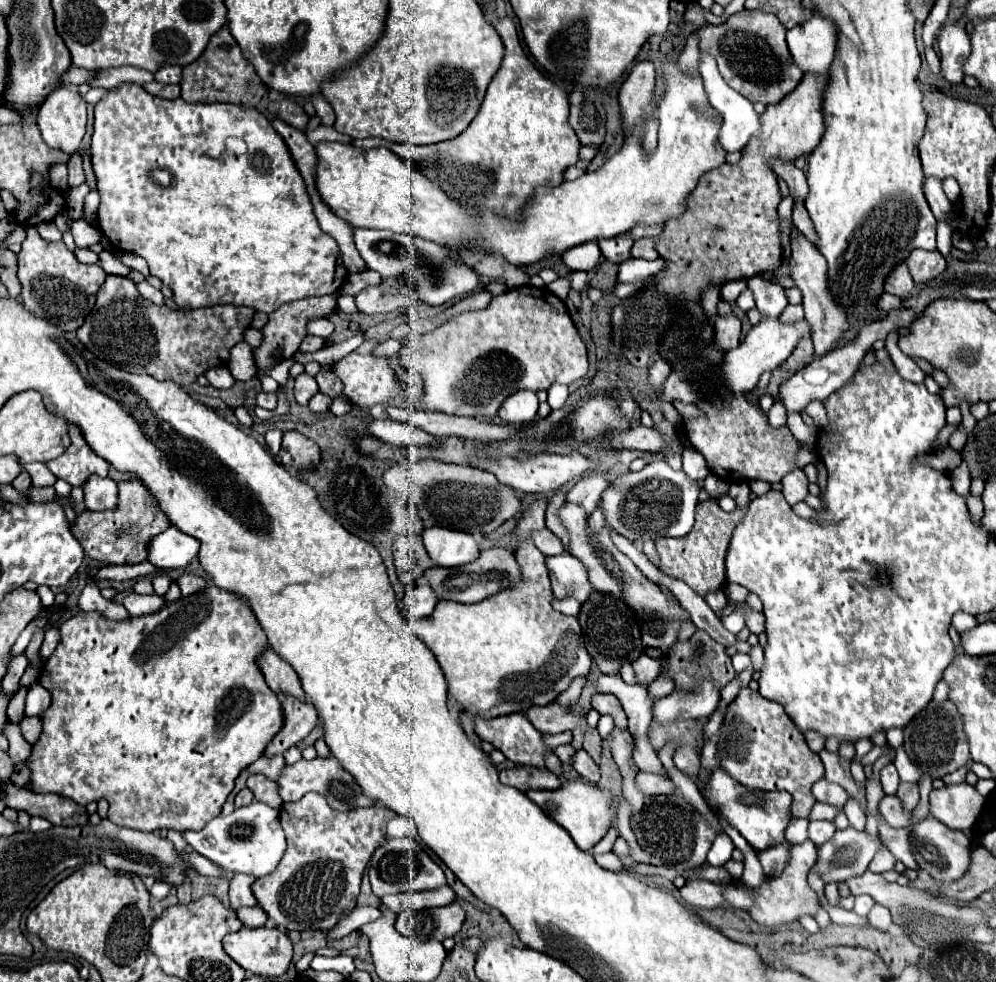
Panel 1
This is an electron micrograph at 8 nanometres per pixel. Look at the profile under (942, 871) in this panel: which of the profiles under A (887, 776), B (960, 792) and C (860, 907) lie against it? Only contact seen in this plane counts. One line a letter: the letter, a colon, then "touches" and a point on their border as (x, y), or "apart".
A: apart
B: touches (946, 824)
C: apart

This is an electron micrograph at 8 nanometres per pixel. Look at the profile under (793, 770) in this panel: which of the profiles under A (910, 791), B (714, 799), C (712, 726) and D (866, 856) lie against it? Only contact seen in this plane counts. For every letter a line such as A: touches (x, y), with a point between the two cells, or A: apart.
A: apart
B: touches (758, 788)
C: touches (723, 722)
D: apart

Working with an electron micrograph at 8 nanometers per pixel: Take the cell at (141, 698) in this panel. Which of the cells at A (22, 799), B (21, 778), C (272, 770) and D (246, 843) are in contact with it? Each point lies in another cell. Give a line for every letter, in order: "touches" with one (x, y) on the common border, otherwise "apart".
A: touches (57, 794)
B: touches (30, 773)
C: touches (255, 761)
D: touches (203, 827)

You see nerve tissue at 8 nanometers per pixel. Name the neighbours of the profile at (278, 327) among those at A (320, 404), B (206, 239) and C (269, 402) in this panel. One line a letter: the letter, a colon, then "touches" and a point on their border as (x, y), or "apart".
A: apart
B: touches (303, 298)
C: apart

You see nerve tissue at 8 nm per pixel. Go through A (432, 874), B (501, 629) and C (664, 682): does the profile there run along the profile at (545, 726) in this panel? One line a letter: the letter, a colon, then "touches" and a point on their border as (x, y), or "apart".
A: apart
B: touches (539, 705)
C: apart

